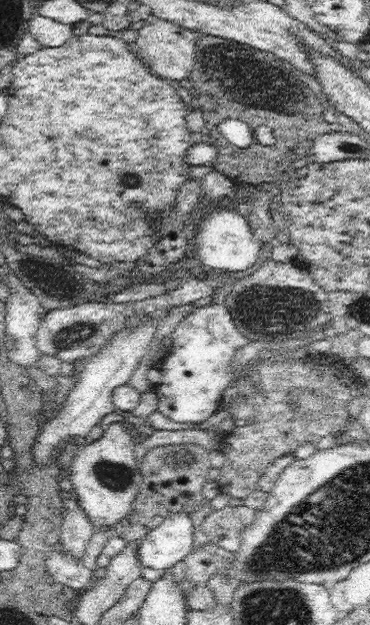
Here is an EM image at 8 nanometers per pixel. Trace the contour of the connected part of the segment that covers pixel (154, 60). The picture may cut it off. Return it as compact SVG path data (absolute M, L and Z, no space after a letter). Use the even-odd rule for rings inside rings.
M159 18L147 19L146 24L138 29L136 39L139 46L138 56L154 74L161 78L169 78L172 81L175 79L181 81L181 79L187 79L189 73L193 71L198 38L199 34L195 30Z

